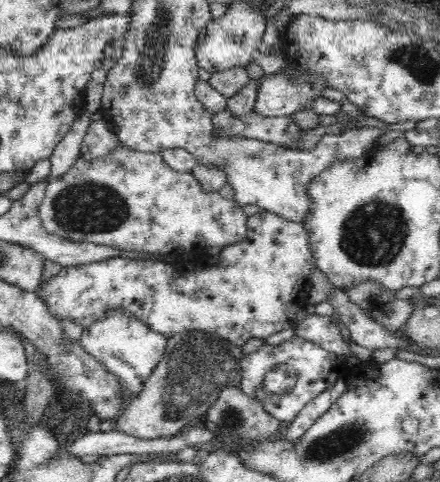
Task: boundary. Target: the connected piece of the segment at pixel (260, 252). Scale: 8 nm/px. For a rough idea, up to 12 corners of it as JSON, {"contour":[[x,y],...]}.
{"contour":[[260,210],[205,262],[61,267],[35,294],[90,328],[129,312],[240,347],[298,322],[302,223]]}

